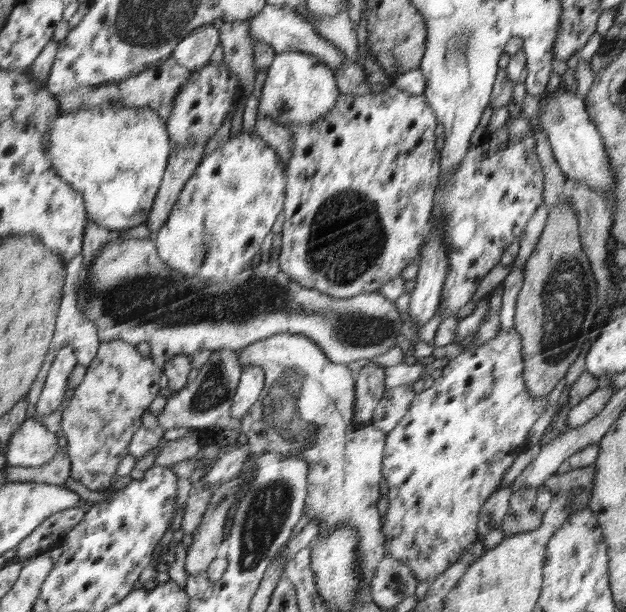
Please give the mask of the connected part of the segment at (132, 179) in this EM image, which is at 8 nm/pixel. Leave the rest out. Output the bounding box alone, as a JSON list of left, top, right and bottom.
[47,103,174,232]

